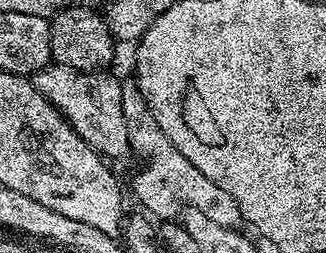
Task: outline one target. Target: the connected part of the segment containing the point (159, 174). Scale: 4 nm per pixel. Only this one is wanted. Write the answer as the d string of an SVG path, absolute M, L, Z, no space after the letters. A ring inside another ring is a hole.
M137 81L122 82L122 107L124 120L128 124L129 153L134 153L142 161L142 167L134 178L134 194L143 206L139 206L143 211L149 212L158 220L174 220L186 207L199 210L204 216L208 216L208 220L214 220L221 226L238 228L243 225L244 219L236 200L232 200L232 196L228 196L224 188L208 180L208 176L204 176L204 172L200 172L196 164L191 164L185 156L176 152L172 140L168 140L160 124L156 124L144 96L138 91Z

